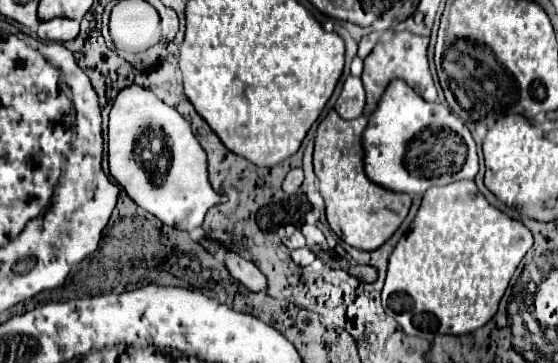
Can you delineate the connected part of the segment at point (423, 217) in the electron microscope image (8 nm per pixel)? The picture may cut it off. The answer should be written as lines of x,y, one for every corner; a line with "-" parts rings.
474,180
430,188
410,230
390,256
382,308
410,336
470,334
498,312
500,298
532,244
530,230
488,204

